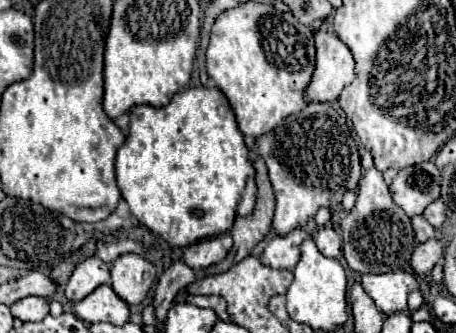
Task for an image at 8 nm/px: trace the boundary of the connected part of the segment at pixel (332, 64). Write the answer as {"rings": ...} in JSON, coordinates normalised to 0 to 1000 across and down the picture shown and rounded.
{"rings":[[[697,93],[689,99],[693,117],[693,213],[684,225],[684,243],[671,267],[675,303],[737,303],[759,255],[776,237],[776,171],[759,129],[746,123],[737,99],[724,93]]]}

